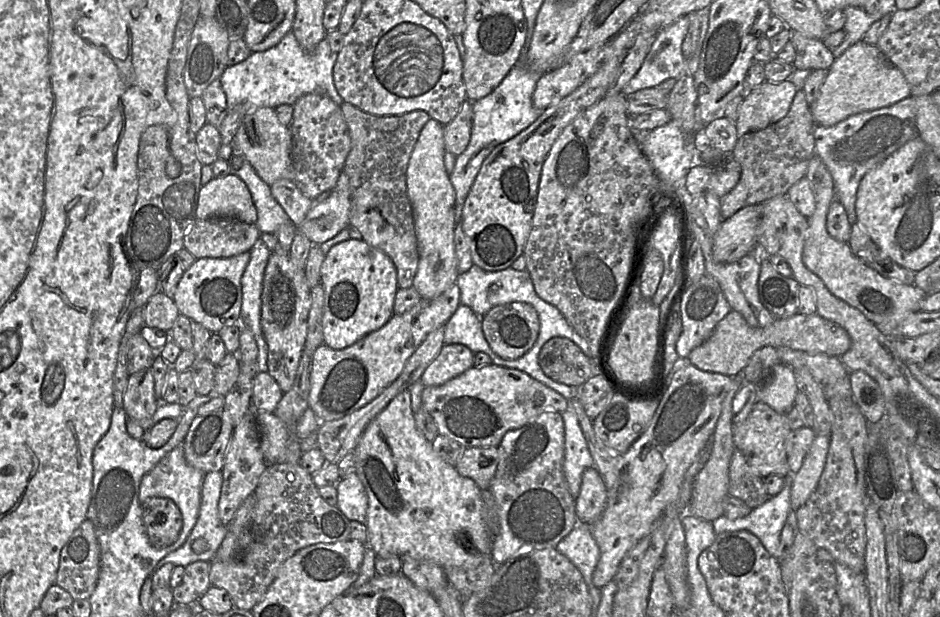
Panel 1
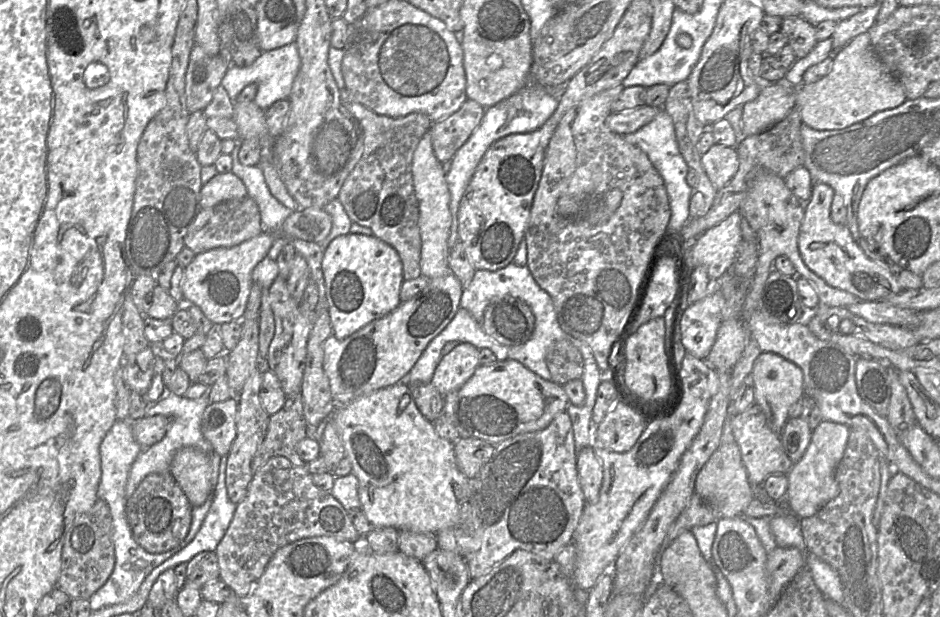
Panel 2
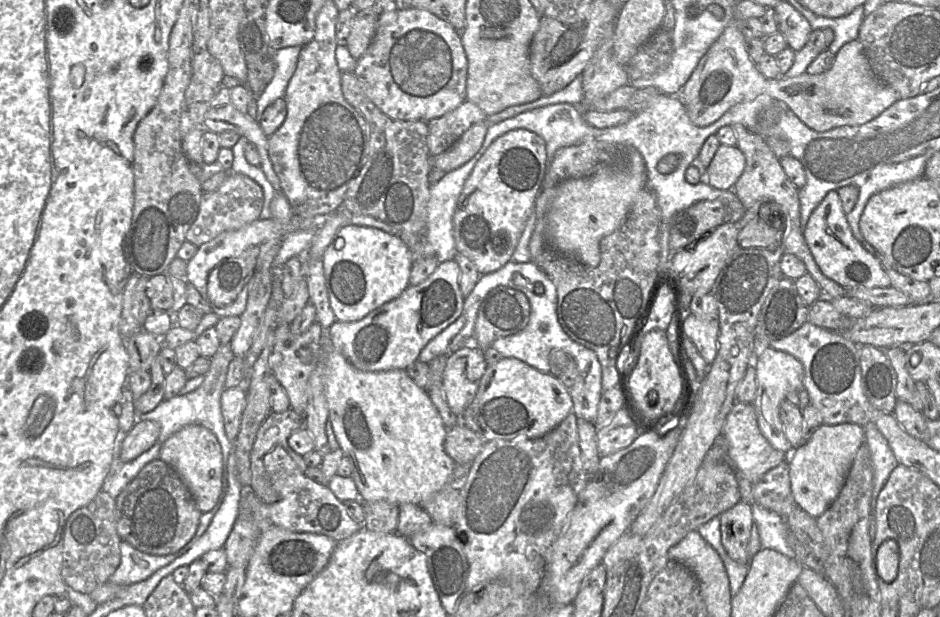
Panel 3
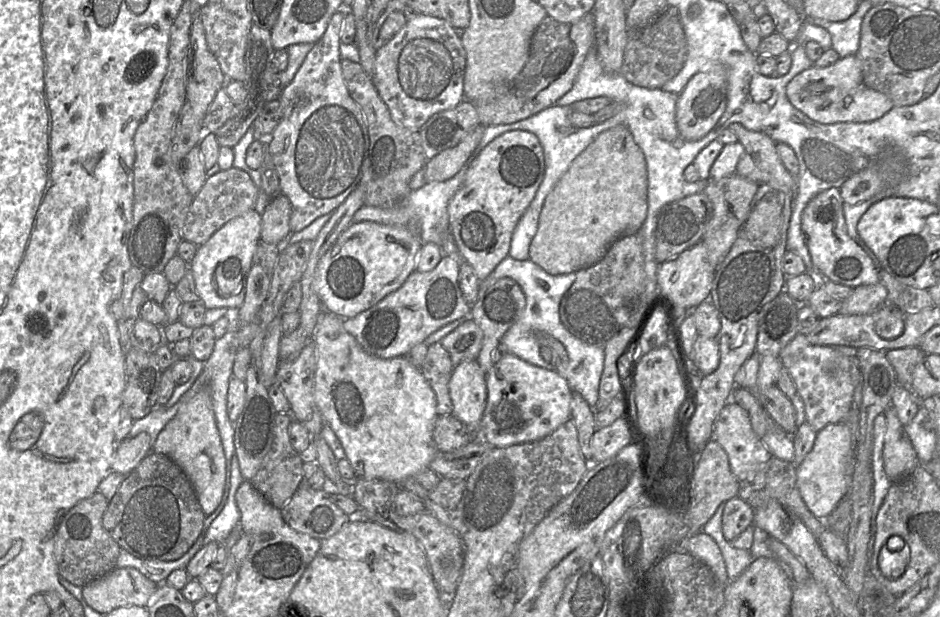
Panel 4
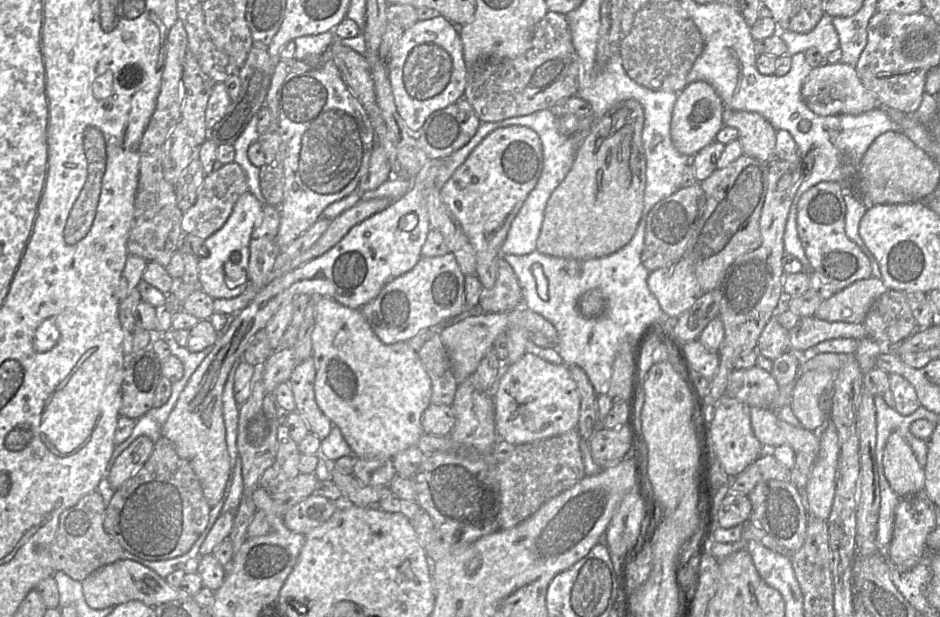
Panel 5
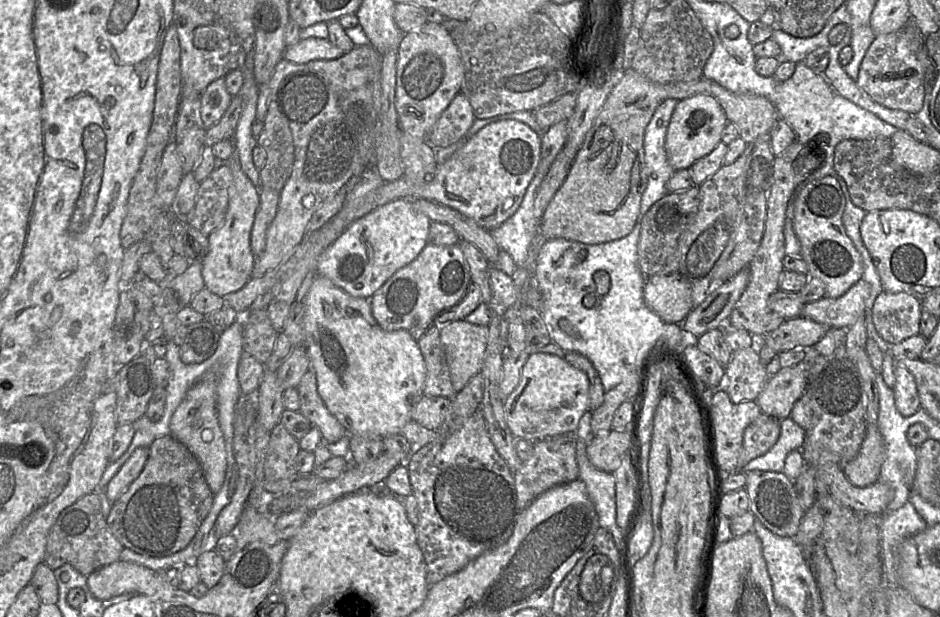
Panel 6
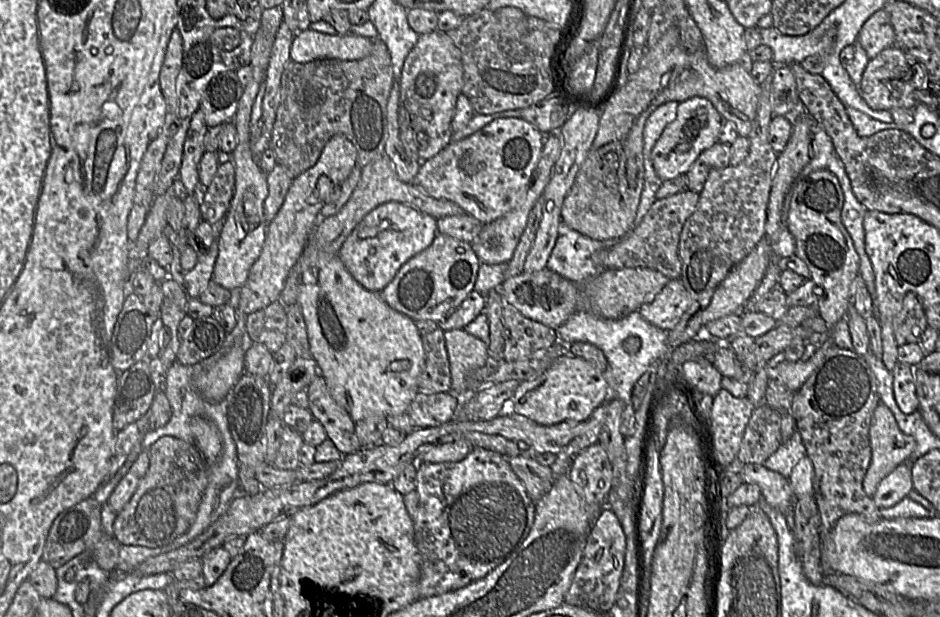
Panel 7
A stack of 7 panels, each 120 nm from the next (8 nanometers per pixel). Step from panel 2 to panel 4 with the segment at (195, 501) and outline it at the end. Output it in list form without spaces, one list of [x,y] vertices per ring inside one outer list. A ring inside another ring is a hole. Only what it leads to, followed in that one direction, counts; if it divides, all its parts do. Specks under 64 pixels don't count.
[[[199,391],[167,423],[153,451],[171,458],[185,473],[206,516],[219,506],[226,483],[226,458],[208,391]]]

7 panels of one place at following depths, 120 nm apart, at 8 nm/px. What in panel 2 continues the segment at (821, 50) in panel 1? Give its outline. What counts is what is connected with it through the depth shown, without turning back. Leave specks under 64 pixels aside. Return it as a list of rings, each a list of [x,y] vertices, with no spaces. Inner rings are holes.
[[[802,16],[782,18],[781,29],[787,37],[796,58],[805,57],[817,44],[815,26]]]

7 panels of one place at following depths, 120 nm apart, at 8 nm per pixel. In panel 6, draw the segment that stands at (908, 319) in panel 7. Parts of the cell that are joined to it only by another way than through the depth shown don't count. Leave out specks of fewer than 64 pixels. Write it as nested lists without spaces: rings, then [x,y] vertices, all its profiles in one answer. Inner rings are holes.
[[[882,290],[871,310],[877,333],[889,345],[920,334],[922,302],[913,295]]]

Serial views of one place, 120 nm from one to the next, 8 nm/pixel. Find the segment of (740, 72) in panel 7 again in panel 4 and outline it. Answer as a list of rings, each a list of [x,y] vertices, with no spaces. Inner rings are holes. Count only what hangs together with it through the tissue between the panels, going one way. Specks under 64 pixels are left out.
[[[732,123],[728,128],[735,133],[738,142],[744,147],[735,174],[758,185],[767,184],[775,191],[795,198],[797,179],[781,162],[777,143],[766,134],[746,129],[739,123]],[[618,125],[600,133],[545,198],[529,259],[551,275],[595,265],[614,241],[639,231],[647,216],[647,187],[646,160],[631,132]]]

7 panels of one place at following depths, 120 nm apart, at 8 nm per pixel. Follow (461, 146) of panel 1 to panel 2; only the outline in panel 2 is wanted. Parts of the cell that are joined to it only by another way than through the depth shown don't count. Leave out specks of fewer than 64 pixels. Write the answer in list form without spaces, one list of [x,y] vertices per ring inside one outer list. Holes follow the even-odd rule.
[[[467,98],[456,112],[431,124],[429,132],[433,151],[439,162],[453,158],[481,123],[485,109]]]

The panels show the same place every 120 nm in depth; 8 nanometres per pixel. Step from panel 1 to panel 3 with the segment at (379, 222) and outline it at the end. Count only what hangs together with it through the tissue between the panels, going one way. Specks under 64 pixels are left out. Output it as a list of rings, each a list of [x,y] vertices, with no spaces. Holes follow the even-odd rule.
[[[341,72],[341,88],[342,93],[346,101],[352,105],[354,108],[356,108],[364,117],[368,124],[369,129],[369,139],[368,139],[368,153],[366,157],[366,161],[364,165],[362,166],[359,174],[357,177],[352,181],[349,188],[347,189],[342,209],[345,210],[349,215],[366,215],[374,217],[392,228],[396,229],[398,231],[398,236],[403,242],[408,246],[409,250],[412,253],[413,256],[413,263],[414,260],[417,260],[419,258],[426,258],[431,256],[425,256],[424,253],[424,246],[426,245],[426,237],[427,237],[427,203],[429,200],[429,188],[430,188],[430,182],[428,181],[428,173],[431,169],[431,158],[432,155],[430,155],[428,143],[427,143],[427,136],[428,136],[428,124],[425,121],[421,120],[397,120],[390,118],[386,114],[384,114],[364,93],[361,83],[357,76],[354,74],[354,72]]]

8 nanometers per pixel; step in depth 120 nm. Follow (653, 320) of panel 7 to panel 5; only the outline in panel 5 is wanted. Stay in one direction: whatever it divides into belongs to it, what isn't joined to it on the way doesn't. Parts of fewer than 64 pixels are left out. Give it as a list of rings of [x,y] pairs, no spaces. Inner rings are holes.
[[[684,258],[649,273],[647,284],[668,317],[679,317],[704,294],[691,265]]]

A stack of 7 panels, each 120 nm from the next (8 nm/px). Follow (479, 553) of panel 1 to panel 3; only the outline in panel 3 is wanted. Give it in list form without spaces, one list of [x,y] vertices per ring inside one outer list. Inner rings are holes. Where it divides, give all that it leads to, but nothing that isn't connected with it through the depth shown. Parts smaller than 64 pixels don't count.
[[[328,338],[328,350],[323,353],[324,364],[324,384],[325,395],[328,403],[329,421],[333,427],[340,450],[344,456],[347,456],[353,465],[352,478],[356,484],[357,490],[362,502],[386,501],[395,505],[403,503],[412,503],[422,505],[434,493],[441,490],[452,481],[455,470],[455,462],[447,455],[444,449],[444,441],[447,433],[447,428],[433,404],[427,391],[417,386],[407,374],[406,369],[392,369],[387,371],[368,372],[362,371],[354,367],[340,352],[330,348]]]

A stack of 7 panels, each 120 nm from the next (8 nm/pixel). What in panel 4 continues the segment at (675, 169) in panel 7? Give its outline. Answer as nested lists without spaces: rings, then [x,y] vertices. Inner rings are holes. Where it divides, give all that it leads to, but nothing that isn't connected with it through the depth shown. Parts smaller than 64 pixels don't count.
[[[709,69],[693,75],[679,93],[676,102],[675,122],[680,137],[687,141],[695,141],[706,135],[724,113],[727,93],[728,84],[724,69]]]

